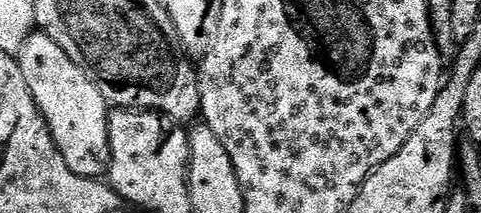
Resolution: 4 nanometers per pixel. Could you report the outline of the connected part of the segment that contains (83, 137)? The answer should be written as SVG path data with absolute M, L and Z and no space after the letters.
M42 34L31 35L17 59L69 170L82 176L102 177L111 167L111 150L107 125L109 105L99 85L65 54L65 50L61 50L61 46L57 46L57 42L53 42L53 38Z

